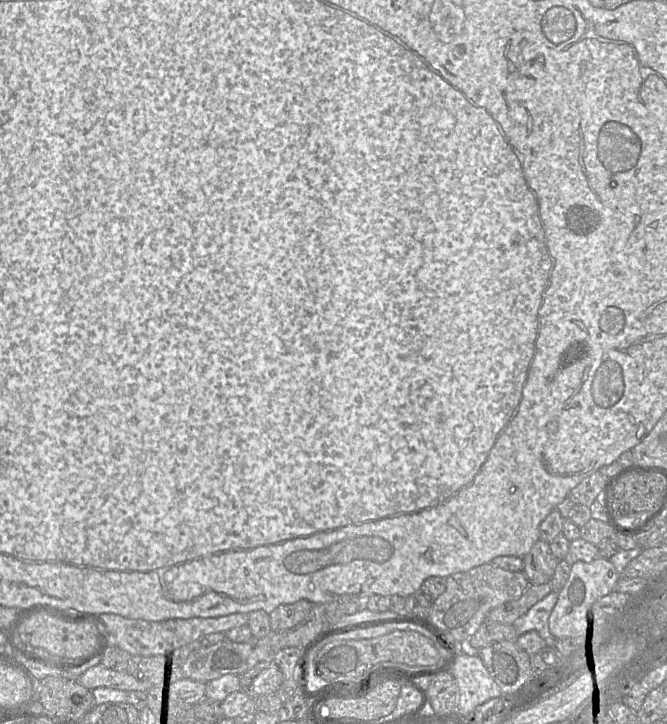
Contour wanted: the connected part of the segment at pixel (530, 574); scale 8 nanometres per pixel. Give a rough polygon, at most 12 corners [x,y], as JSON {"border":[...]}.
{"border":[[540,540],[522,559],[530,585],[549,583],[559,562]]}

